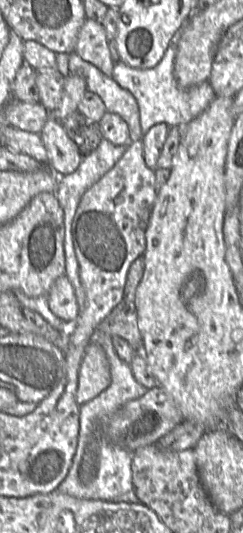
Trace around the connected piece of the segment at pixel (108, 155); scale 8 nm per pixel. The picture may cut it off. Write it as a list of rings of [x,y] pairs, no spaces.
[[[104,138],[101,140],[99,146],[89,155],[82,157],[79,167],[71,174],[60,176],[58,180],[58,186],[56,189],[56,198],[61,206],[64,214],[64,253],[65,253],[65,270],[68,279],[70,280],[75,295],[77,298],[79,314],[81,314],[86,305],[86,296],[83,289],[82,282],[79,275],[79,265],[77,257],[74,251],[73,239],[72,239],[72,222],[80,203],[82,196],[88,191],[101,177],[109,172],[115,164],[120,160],[125,153],[128,145],[115,146]]]

